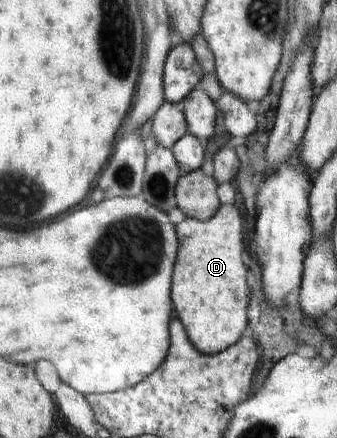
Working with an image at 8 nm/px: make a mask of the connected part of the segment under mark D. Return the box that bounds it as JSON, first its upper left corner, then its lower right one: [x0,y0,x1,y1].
[173,205,249,353]

